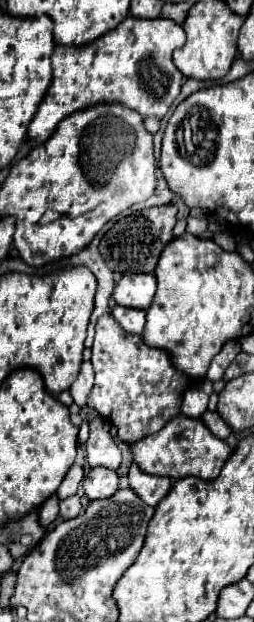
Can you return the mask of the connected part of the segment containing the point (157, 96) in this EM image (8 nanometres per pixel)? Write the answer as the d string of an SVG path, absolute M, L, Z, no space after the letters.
M126 16L114 30L96 38L86 46L62 46L58 44L52 54L52 84L30 122L28 138L46 142L60 120L76 110L90 108L98 102L120 102L144 118L164 118L182 86L182 72L172 62L172 52L182 48L186 32L180 24L168 18L142 20Z

